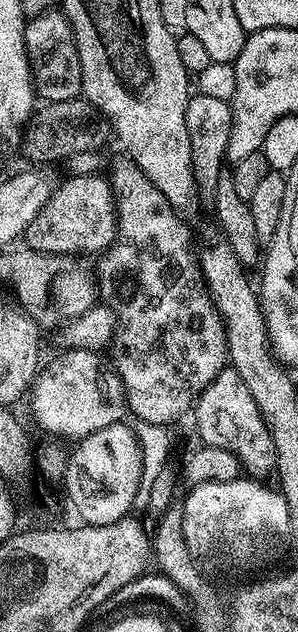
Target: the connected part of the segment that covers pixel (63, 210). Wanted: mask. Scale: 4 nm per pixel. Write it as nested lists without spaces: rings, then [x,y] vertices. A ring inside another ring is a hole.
[[[100,174],[68,176],[65,182],[55,187],[52,195],[34,220],[23,232],[23,241],[43,254],[99,255],[116,239],[116,201],[107,177]]]

